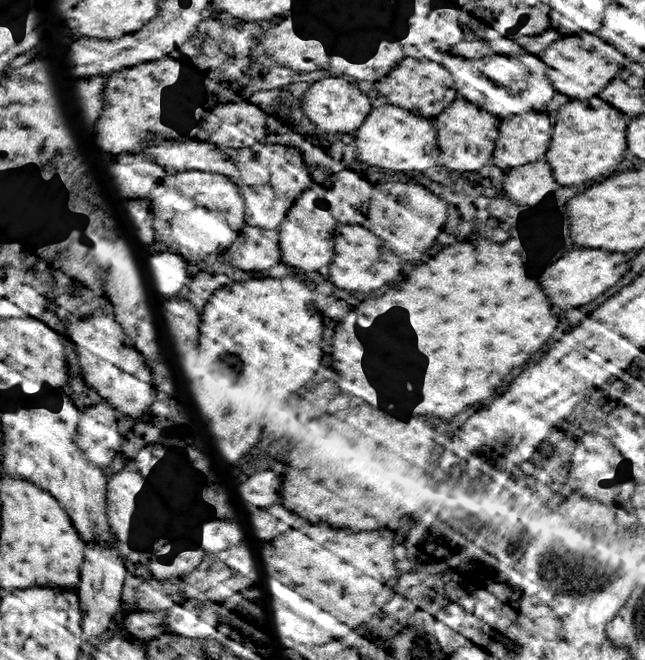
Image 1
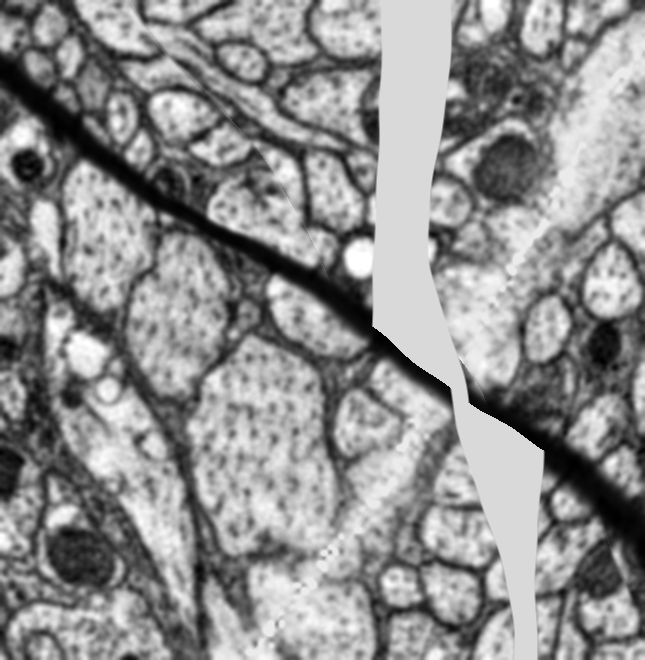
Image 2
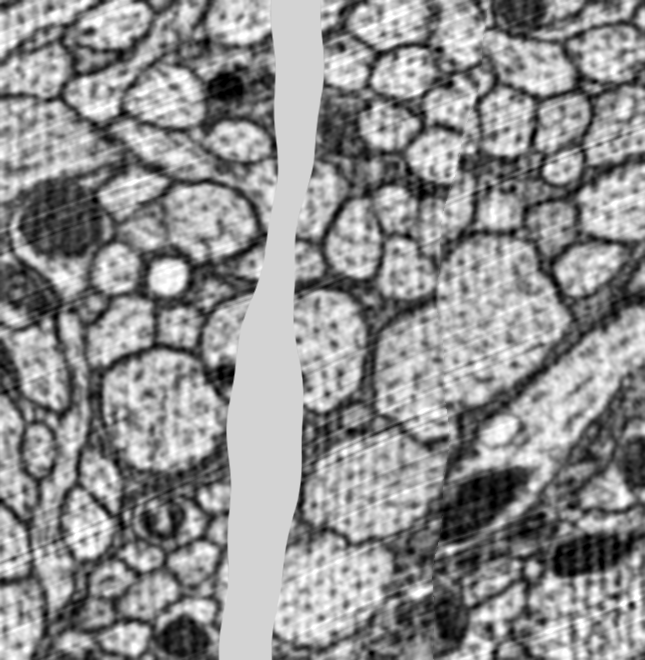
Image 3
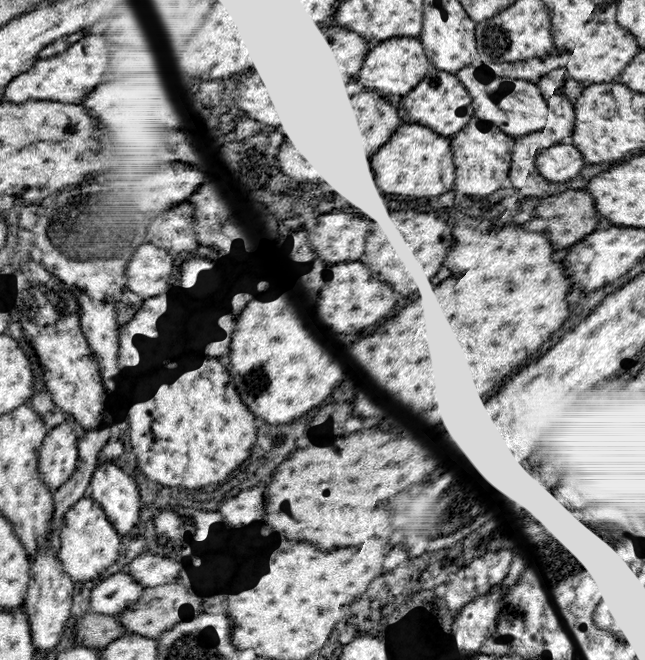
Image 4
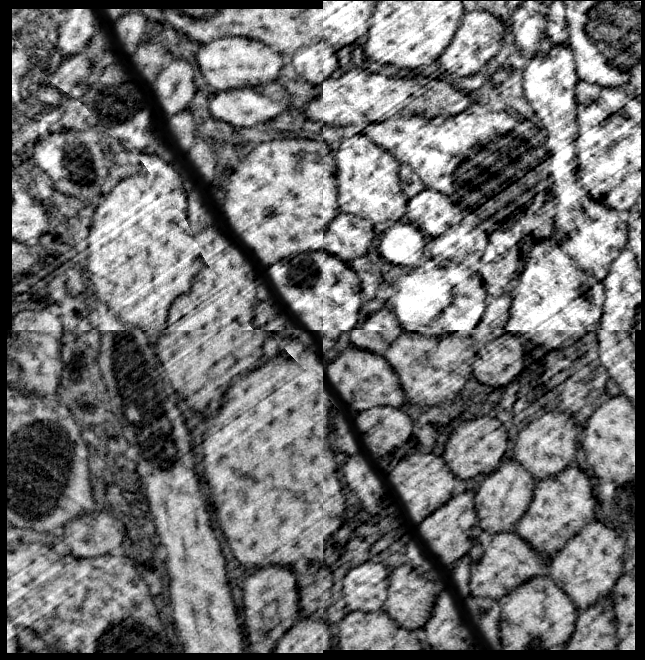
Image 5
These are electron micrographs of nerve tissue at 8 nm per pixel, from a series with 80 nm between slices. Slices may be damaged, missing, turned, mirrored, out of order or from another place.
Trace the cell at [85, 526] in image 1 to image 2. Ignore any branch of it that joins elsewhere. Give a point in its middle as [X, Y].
[272, 15]

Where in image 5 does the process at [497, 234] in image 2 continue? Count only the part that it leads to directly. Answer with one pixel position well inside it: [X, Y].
[502, 260]

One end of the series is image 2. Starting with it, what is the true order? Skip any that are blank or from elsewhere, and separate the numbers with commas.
2, 3, 4, 1, 5

